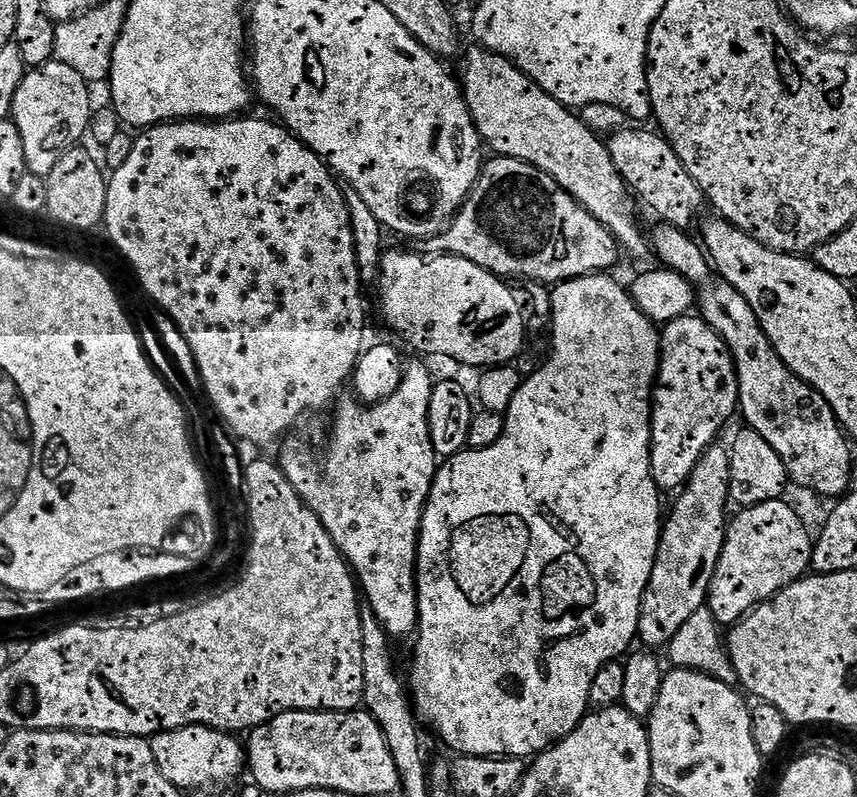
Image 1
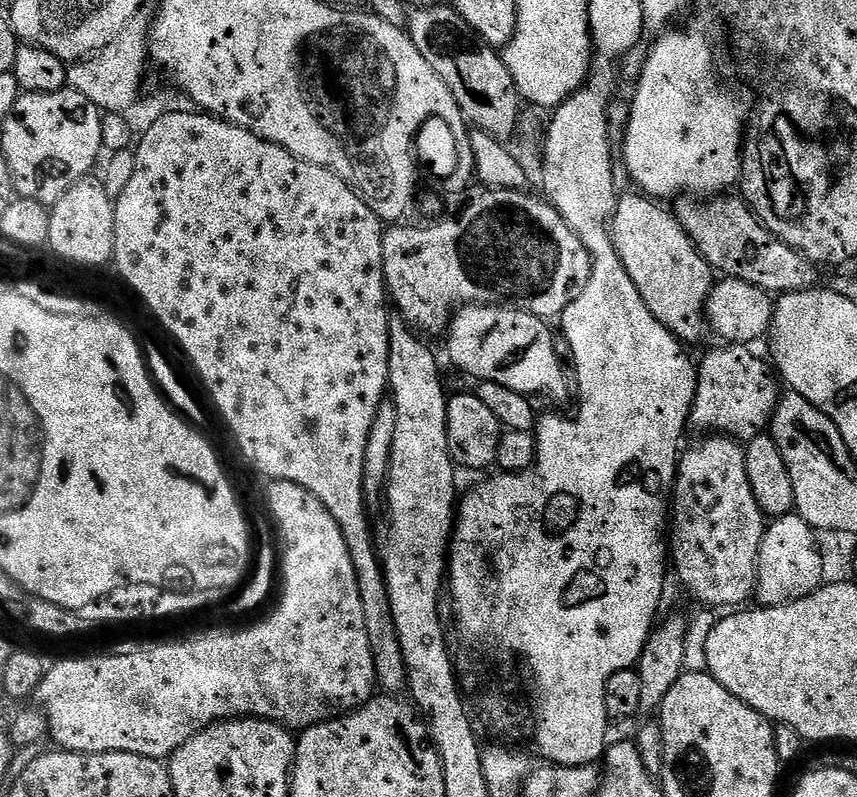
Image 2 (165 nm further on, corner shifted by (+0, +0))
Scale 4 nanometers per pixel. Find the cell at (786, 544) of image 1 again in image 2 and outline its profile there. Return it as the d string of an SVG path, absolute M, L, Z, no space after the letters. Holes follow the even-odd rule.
M795 514L777 516L765 527L756 559L755 599L761 605L771 606L806 598L825 583L824 565L826 560L819 556L816 532L812 527Z

